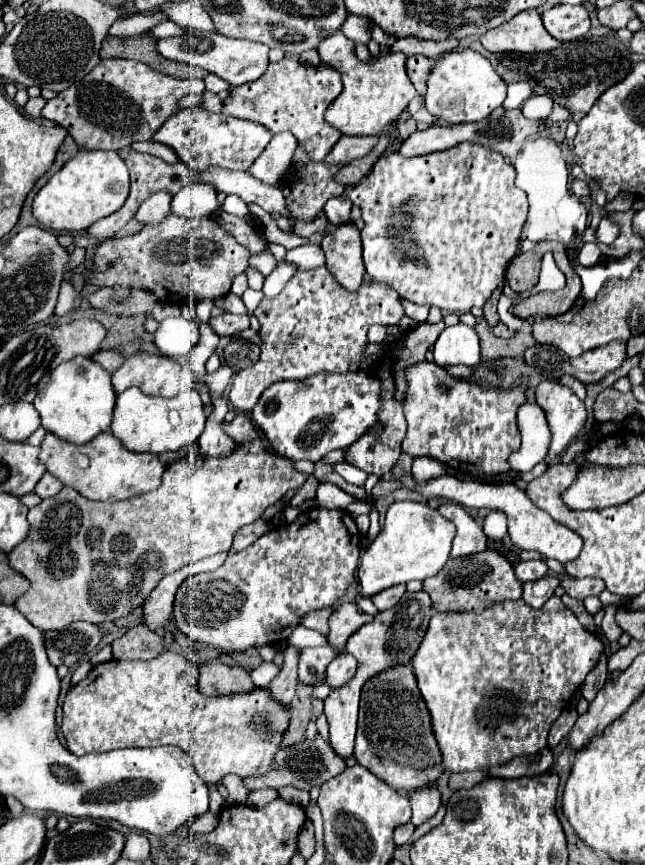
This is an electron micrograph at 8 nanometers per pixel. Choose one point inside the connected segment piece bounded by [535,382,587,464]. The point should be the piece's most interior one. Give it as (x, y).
(566, 414)

